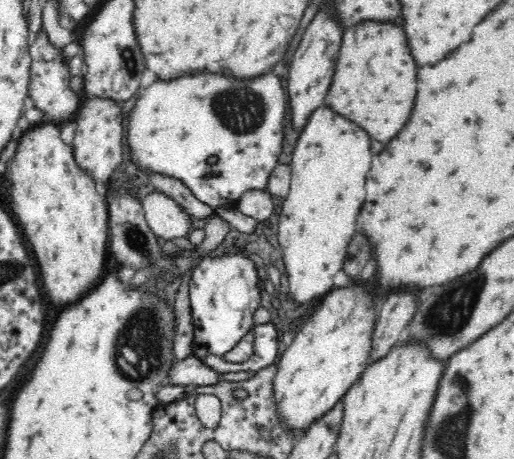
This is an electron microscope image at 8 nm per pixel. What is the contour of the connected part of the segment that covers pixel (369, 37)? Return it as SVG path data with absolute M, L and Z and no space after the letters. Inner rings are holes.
M359 22L357 26L349 26L342 34L339 62L335 66L335 78L331 82L331 90L325 98L325 106L331 106L333 112L349 118L357 126L361 126L373 140L391 140L409 120L413 102L415 102L415 80L417 66L411 58L403 28L389 22Z

